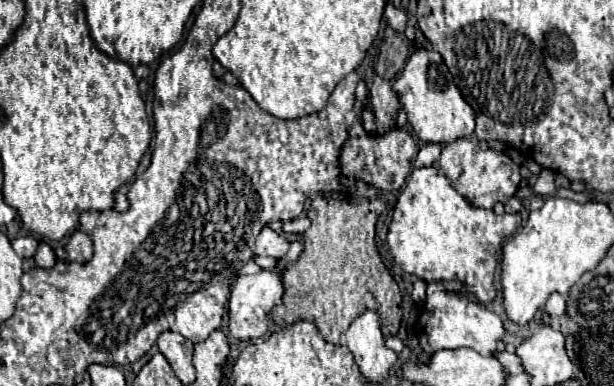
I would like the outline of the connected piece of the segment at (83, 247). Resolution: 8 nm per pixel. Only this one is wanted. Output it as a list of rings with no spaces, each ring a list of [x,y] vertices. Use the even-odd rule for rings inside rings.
[[[74,231],[70,237],[68,237],[68,243],[66,243],[66,253],[68,253],[68,259],[70,261],[76,261],[76,263],[84,263],[92,257],[92,241],[86,233],[82,231]]]

